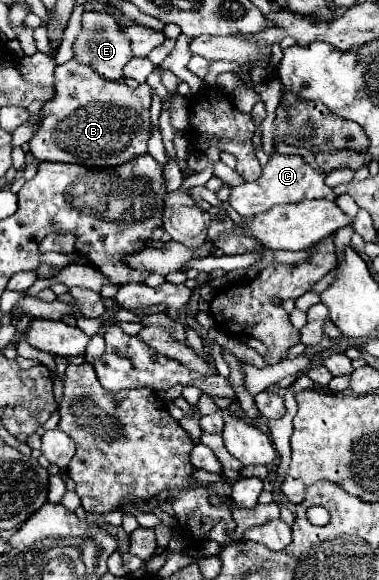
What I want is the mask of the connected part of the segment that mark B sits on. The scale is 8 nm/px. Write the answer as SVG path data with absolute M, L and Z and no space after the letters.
M70 59L64 65L56 67L54 87L56 95L42 107L44 119L40 121L38 131L30 139L30 153L38 161L80 163L84 167L114 167L132 159L134 155L146 153L146 141L150 137L150 101L152 101L152 89L146 83L136 89L116 85L108 79L102 79L88 65Z

